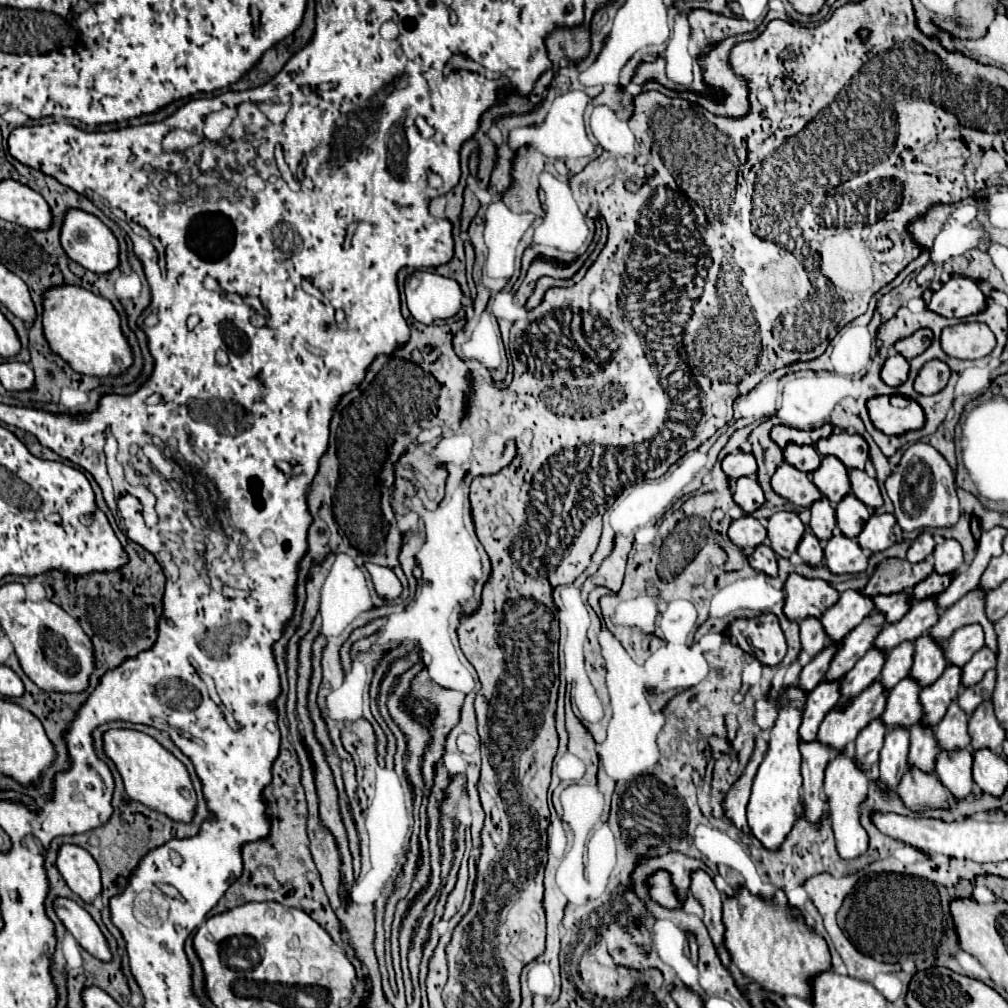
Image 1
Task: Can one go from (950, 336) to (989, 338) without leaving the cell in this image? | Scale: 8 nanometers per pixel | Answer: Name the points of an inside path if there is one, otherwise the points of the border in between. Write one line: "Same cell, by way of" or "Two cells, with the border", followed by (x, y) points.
Same cell, by way of (970, 339)

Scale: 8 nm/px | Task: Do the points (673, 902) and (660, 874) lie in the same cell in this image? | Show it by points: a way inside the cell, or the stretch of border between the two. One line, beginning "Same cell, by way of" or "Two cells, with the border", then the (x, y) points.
Same cell, by way of (666, 888)

